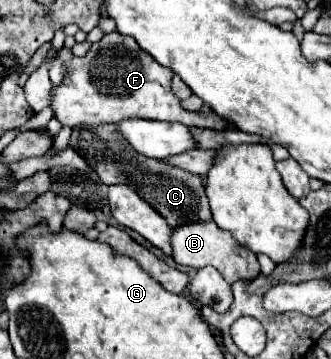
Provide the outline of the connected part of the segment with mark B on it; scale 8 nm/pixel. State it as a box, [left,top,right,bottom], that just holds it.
[172,221,260,283]

